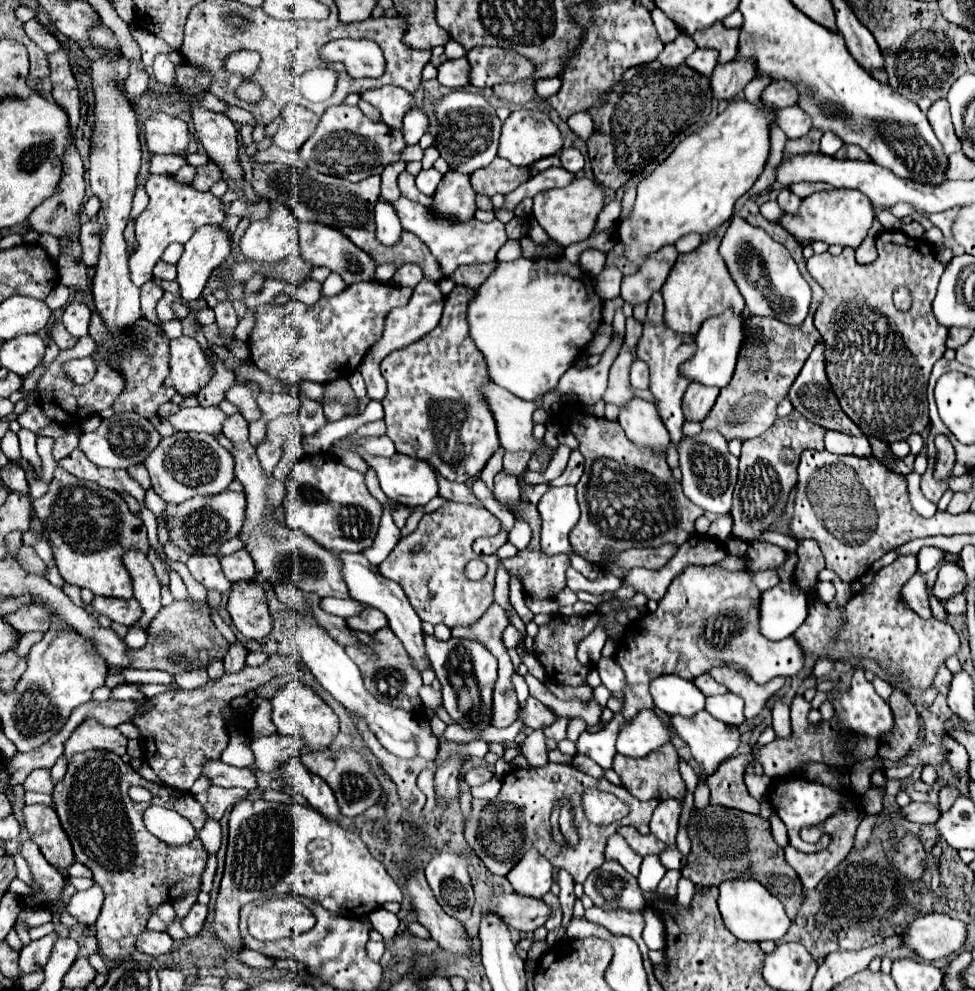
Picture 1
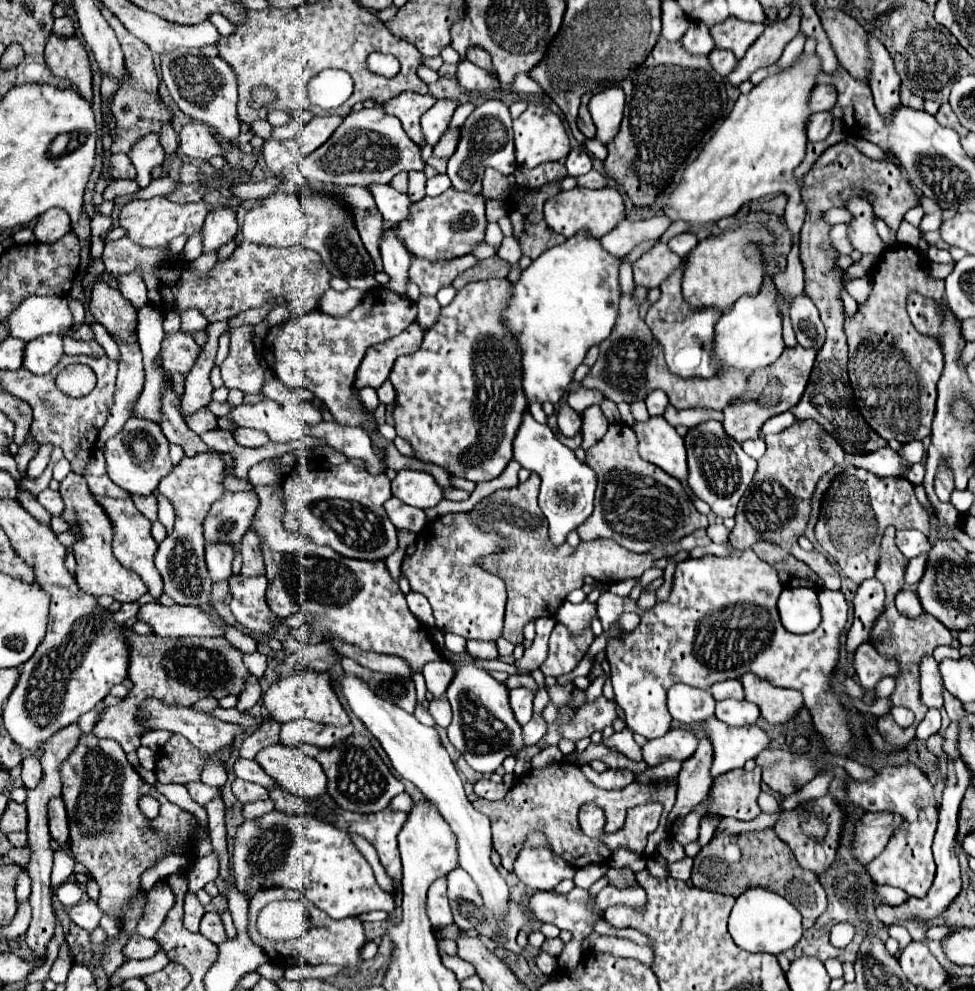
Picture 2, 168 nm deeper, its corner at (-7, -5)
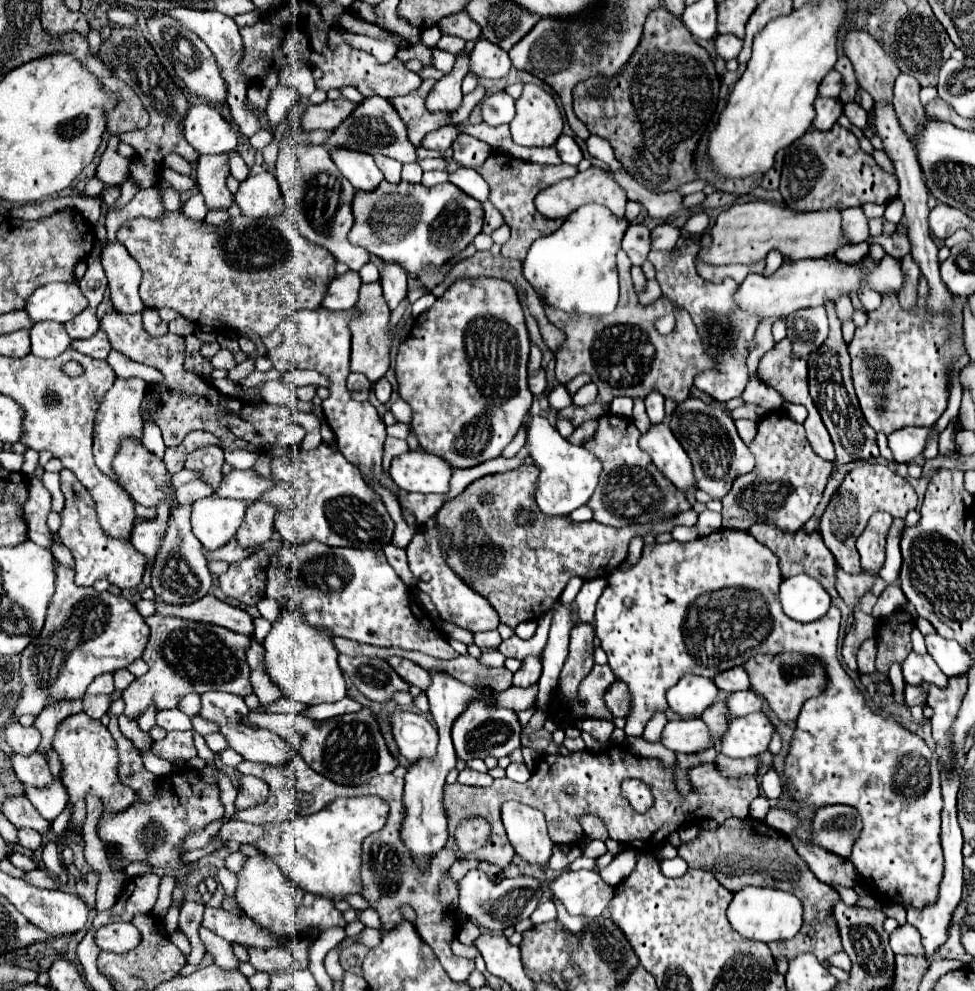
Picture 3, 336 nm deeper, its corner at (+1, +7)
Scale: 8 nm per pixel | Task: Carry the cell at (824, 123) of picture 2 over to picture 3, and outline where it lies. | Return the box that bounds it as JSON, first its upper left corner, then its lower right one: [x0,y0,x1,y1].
[812,97,844,131]

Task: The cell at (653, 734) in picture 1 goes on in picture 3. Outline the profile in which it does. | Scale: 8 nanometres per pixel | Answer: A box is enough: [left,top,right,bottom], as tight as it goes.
[662,719,720,753]

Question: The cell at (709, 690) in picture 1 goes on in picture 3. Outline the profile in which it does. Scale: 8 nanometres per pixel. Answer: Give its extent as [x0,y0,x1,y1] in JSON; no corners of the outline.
[714,667,750,693]

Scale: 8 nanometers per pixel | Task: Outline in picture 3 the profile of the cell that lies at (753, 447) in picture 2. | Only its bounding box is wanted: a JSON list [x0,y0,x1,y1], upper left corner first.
[736,419,758,445]

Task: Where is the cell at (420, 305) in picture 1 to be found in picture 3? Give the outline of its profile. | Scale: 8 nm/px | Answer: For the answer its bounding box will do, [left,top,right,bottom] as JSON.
[374,377,392,403]

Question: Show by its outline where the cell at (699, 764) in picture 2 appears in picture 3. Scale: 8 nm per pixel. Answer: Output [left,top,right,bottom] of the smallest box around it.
[702,701,730,737]

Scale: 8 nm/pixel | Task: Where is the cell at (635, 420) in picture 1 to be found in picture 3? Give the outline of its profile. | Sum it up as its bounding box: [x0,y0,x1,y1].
[640,423,698,493]

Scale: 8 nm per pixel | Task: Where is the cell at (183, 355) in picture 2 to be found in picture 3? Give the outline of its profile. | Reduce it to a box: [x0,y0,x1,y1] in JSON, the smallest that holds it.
[142,309,168,337]

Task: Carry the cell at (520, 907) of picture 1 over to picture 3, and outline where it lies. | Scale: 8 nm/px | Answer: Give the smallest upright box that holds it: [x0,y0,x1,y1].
[550,871,614,919]

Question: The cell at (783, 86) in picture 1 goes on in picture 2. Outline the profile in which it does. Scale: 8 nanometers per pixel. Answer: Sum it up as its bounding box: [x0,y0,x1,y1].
[810,85,836,111]

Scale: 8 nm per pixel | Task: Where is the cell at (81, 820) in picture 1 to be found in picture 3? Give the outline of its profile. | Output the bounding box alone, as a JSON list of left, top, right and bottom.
[52,713,138,833]

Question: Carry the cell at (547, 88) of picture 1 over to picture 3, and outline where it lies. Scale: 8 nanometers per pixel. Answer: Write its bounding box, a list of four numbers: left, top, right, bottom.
[470,39,512,79]

